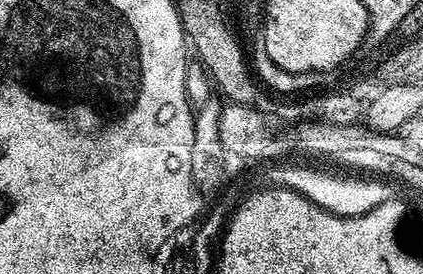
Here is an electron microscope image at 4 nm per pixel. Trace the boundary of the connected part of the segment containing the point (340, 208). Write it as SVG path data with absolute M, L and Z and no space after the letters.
M256 162L248 169L243 183L248 190L258 191L264 188L285 188L299 193L322 209L336 213L339 217L356 217L377 208L381 203L392 200L393 193L383 181L370 181L367 177L338 177L335 173L326 173L323 169L314 169L311 165L289 165L287 163Z

